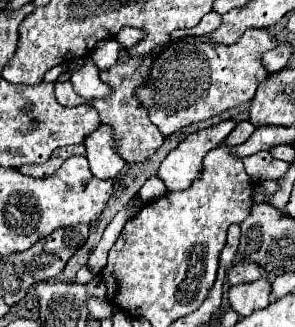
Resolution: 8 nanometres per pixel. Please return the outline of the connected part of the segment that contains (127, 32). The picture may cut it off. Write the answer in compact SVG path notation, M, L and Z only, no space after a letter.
M124 27L124 31L120 31L116 37L114 37L124 49L130 49L132 45L140 43L144 39L144 31L140 29L132 29L132 27Z

